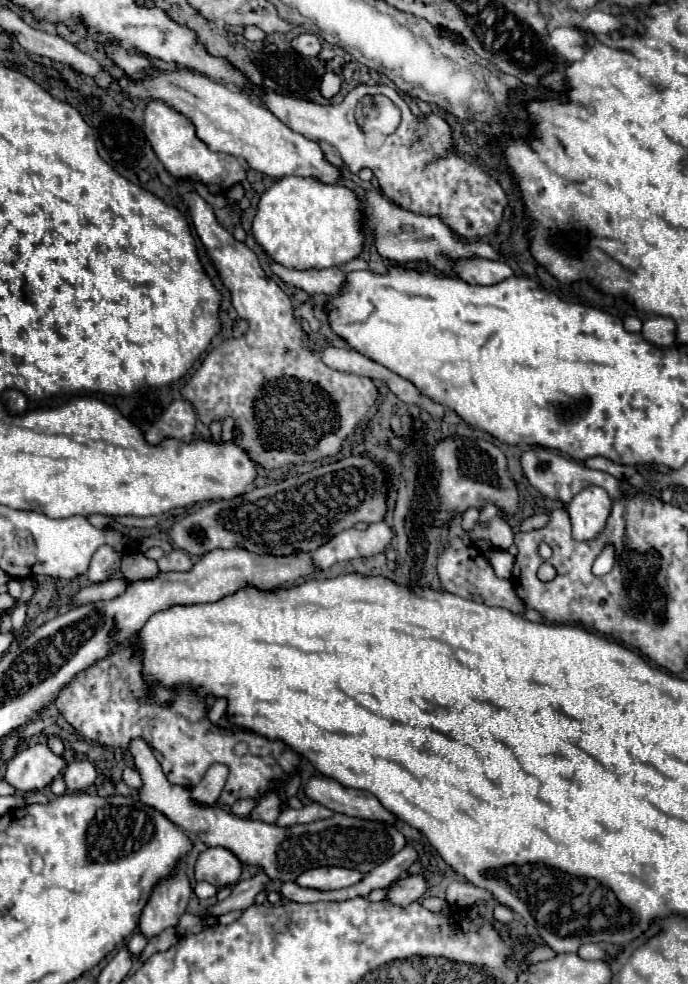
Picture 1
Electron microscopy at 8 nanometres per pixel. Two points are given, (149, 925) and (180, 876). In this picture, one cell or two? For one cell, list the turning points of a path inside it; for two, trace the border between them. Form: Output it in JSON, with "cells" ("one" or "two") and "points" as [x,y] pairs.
{"cells":"one","points":[[155,924],[164,888]]}

